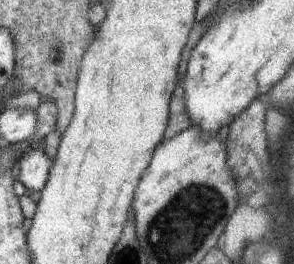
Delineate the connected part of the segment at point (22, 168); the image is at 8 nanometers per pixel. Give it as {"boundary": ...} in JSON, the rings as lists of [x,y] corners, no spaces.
{"boundary":[[[24,146],[16,166],[16,179],[26,186],[28,193],[40,192],[46,186],[52,164],[53,159],[48,158],[41,147]]]}

